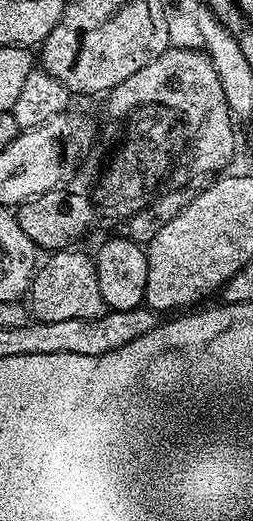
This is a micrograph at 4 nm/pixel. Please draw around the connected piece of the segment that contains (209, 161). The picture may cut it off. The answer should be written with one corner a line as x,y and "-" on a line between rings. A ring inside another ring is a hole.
172,45
164,53
160,53
160,57
156,57
156,61
148,61
148,65
144,65
144,69
136,69
136,73
132,73
132,77
128,77
128,81
120,81
120,85
116,85
113,91
105,96
106,104
102,107
102,136
96,139
96,142
85,152
84,158
81,160
80,166
75,170
74,174
66,180
61,187
53,187
48,193
37,195
34,199
29,199
26,203
19,203
16,207
18,224
20,229
24,229
24,233
28,233
28,237
34,242
35,248
46,250
46,253
56,251
65,251
77,241
81,235
86,235
93,229
97,223
110,223
113,219
125,221
134,215
140,209
144,209
149,203
154,203
164,193
169,191
178,191
182,187
189,187
201,175
213,176
215,173
222,173
227,170
226,167
234,159
234,123
232,112
226,103
226,98
222,92
220,85
220,77
216,73
216,69
212,65
210,56
205,50
198,49
193,51
190,47
178,47

